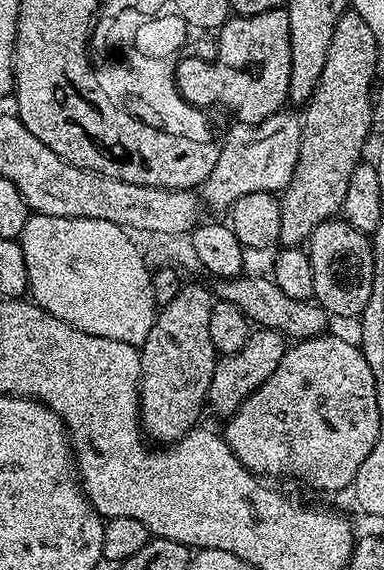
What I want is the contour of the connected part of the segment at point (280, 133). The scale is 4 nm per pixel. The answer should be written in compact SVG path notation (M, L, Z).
M277 112L259 124L232 124L224 141L220 142L217 164L201 186L201 197L206 206L224 212L244 195L279 193L287 188L300 155L302 133L300 118L287 112Z

